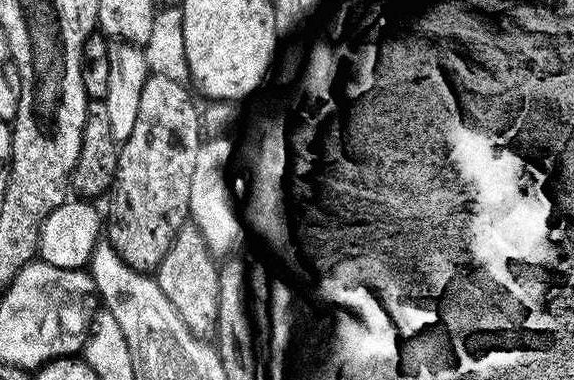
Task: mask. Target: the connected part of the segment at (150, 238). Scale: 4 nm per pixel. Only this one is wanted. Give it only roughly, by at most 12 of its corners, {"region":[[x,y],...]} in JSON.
{"region":[[145,78],[103,235],[156,272],[203,139],[180,79]]}

